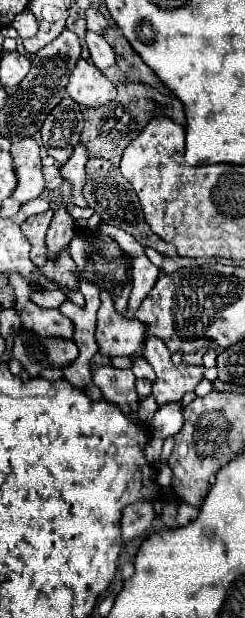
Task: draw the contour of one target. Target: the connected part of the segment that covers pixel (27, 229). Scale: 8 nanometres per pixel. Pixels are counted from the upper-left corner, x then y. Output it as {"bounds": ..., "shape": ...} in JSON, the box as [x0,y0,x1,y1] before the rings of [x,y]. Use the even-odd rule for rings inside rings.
{"bounds":[21,209,53,265],"shape":[[[53,209],[45,211],[41,215],[33,215],[33,217],[29,217],[21,223],[21,231],[33,247],[31,249],[31,259],[33,259],[35,265],[45,263],[45,233],[47,233],[51,217],[53,217]]]}

